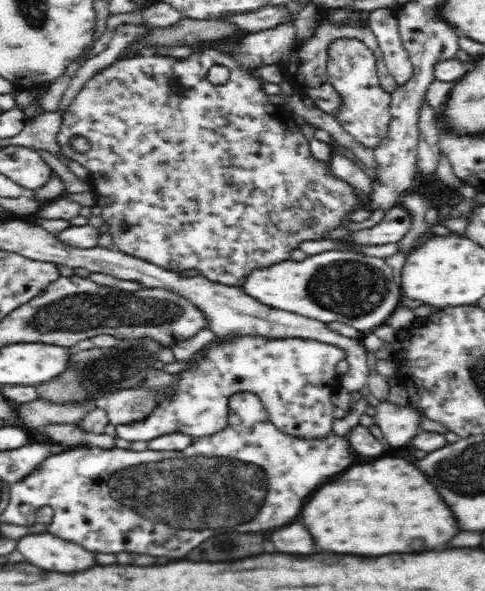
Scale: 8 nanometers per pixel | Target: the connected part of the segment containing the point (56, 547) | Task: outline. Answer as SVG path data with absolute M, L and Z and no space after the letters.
M30 534L18 540L18 552L34 566L58 572L82 572L96 566L92 552L74 542L64 542L52 534Z

